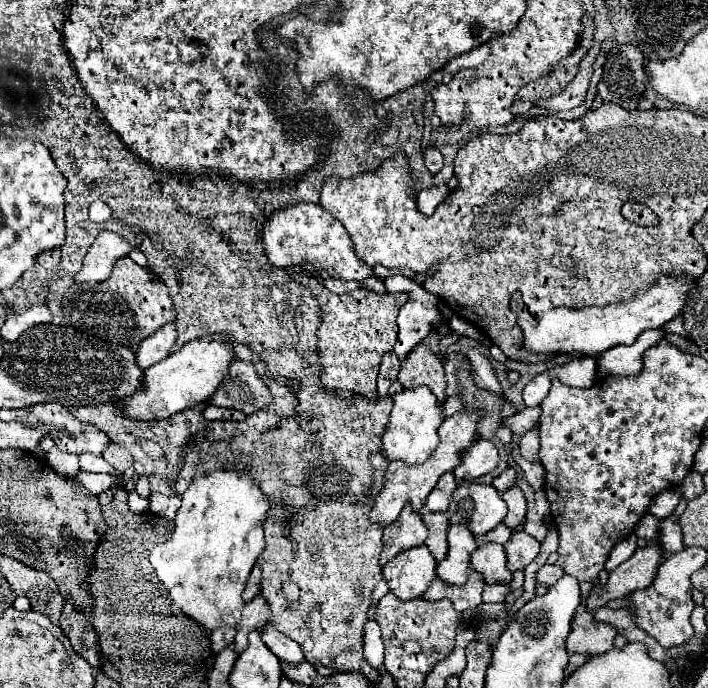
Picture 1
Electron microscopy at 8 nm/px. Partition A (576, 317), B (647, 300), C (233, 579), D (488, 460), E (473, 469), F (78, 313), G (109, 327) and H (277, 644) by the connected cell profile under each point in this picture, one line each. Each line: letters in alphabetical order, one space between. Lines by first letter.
A B
C
D E
F G
H

